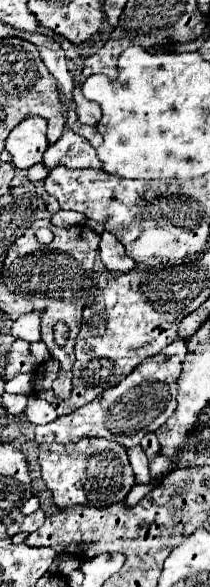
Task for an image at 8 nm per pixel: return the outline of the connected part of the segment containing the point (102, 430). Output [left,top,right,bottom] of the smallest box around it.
[36,339,186,447]

